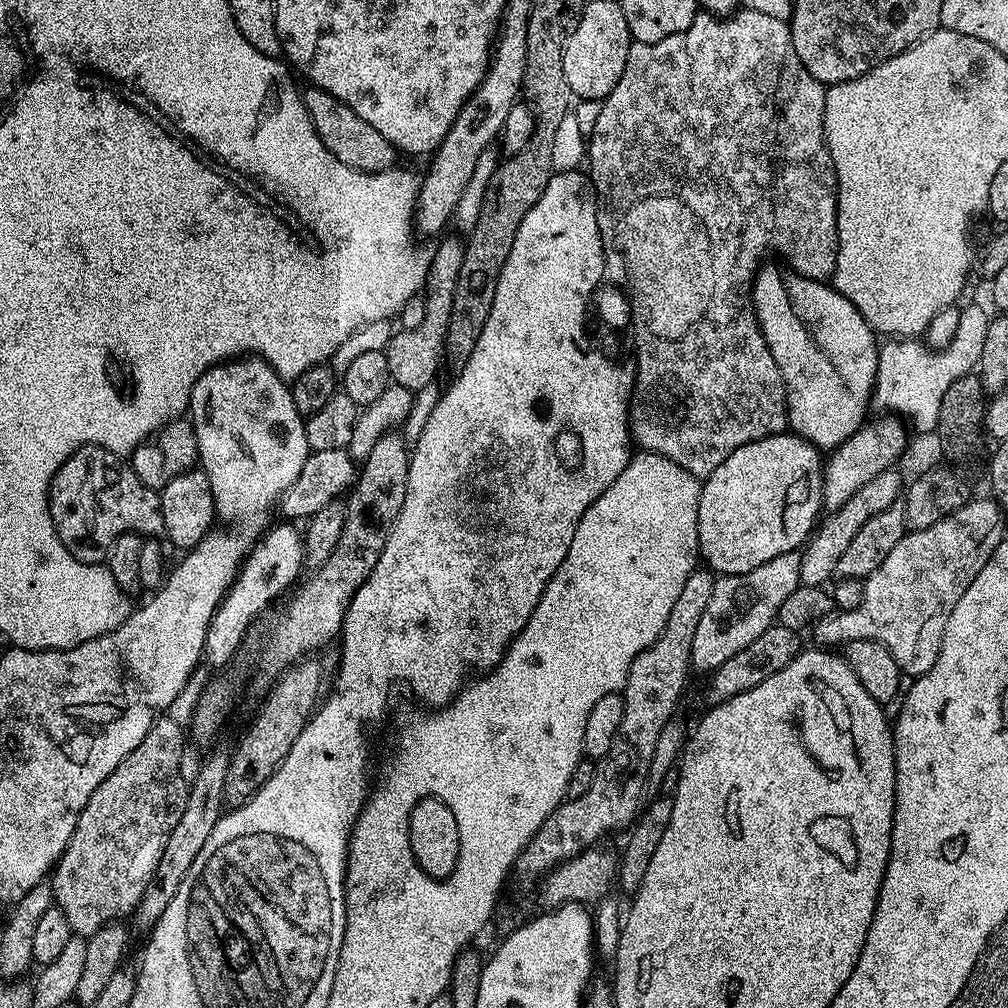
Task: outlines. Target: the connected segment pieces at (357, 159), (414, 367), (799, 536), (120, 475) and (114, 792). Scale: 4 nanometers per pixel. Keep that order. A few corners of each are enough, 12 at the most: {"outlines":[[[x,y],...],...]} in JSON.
{"outlines":[[[321,88],[302,95],[322,146],[359,172],[397,167],[398,149]],[[433,275],[426,318],[387,346],[392,383],[414,394],[445,359],[456,281]],[[738,446],[698,498],[700,554],[747,574],[812,535],[821,449]],[[97,444],[56,471],[62,546],[100,564],[122,534],[164,531],[159,491]],[[161,715],[90,794],[50,876],[75,935],[136,911],[182,810]]]}

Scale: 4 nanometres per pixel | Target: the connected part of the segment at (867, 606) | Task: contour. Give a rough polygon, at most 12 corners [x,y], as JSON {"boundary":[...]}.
{"boundary":[[995,499],[905,531],[817,645],[873,640],[926,674],[1000,539]]}

